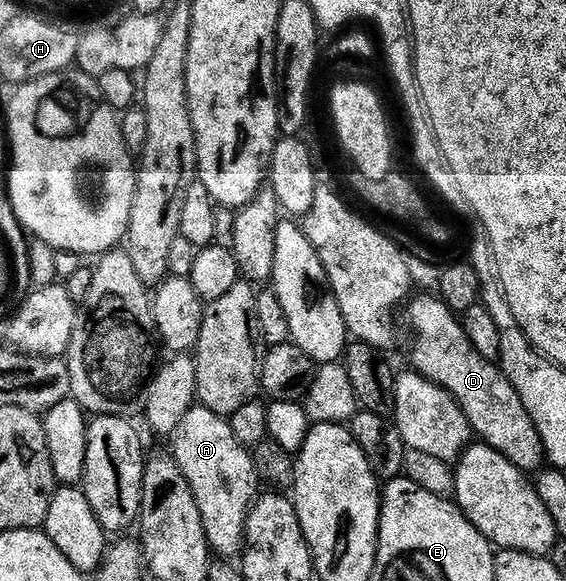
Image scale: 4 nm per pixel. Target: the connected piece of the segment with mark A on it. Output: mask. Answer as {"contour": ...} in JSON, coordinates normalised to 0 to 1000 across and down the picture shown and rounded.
{"contour":[[[353,697],[337,699],[330,711],[323,711],[316,731],[309,731],[302,761],[306,792],[316,800],[323,821],[330,821],[337,849],[345,849],[345,869],[352,869],[359,910],[371,943],[390,959],[424,957],[433,938],[433,886],[438,885],[440,873],[458,845],[458,826],[454,811],[447,806],[442,771],[431,769],[422,752],[408,745],[408,731],[399,716],[383,714],[373,704]]]}

